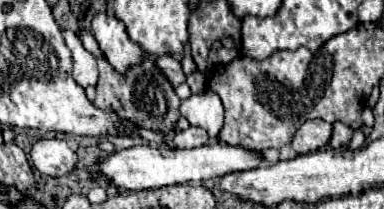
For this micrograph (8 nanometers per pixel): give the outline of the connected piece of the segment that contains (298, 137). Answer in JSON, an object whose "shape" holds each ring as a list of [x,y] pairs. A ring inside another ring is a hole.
{"shape":[[[313,119],[313,121],[303,123],[297,129],[297,133],[291,141],[291,147],[301,155],[311,153],[311,151],[323,149],[329,143],[329,137],[331,137],[331,123],[327,123],[323,119]]]}

